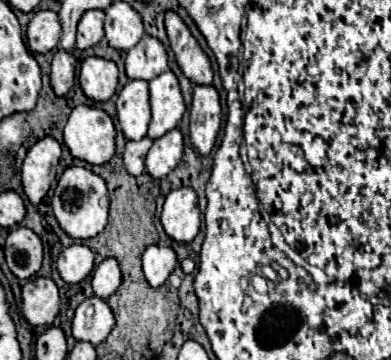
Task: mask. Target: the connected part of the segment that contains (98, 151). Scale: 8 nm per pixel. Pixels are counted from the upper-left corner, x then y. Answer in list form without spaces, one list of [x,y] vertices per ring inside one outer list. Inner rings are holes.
[[[76,105],[64,127],[64,141],[76,159],[104,165],[116,151],[116,127],[106,111],[92,105]]]

